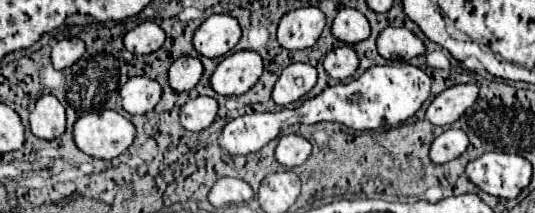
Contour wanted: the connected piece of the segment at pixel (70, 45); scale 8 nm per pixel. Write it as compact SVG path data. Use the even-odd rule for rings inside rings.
M65 38L65 40L59 40L55 46L53 46L53 54L51 54L51 62L57 70L63 70L67 66L73 66L85 52L85 46L83 46L83 40L79 38Z

